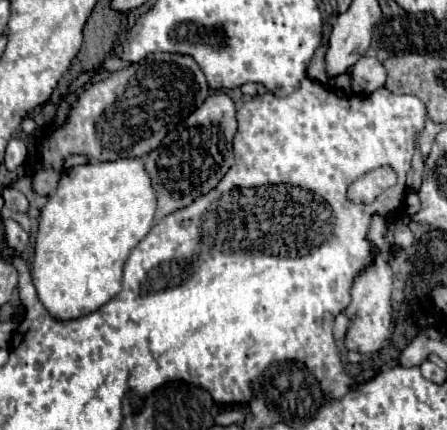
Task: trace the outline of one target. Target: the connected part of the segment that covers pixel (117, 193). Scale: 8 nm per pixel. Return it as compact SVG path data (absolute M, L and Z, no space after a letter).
M142 157L104 163L94 161L62 173L58 189L52 197L48 197L38 217L38 235L32 263L32 281L42 305L50 311L50 315L56 319L76 319L108 303L120 291L122 265L126 263L130 251L148 235L152 227L154 211L156 191Z

